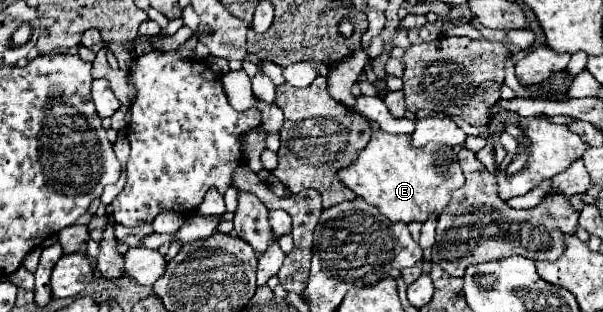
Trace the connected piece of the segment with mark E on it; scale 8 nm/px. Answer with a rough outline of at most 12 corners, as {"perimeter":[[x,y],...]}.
{"perimeter":[[376,129],[338,179],[394,223],[464,185],[452,147]]}

